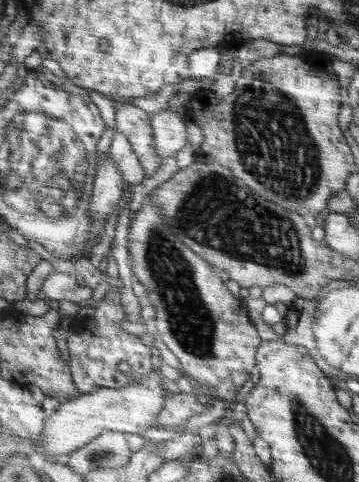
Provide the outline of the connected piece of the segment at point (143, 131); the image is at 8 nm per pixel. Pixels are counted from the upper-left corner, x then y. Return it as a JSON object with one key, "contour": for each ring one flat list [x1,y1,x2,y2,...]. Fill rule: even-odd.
{"contour":[[114,104,114,112,116,113,116,132,126,136,146,172,146,178,151,177,161,161,155,156,154,134,148,114,130,104]]}

